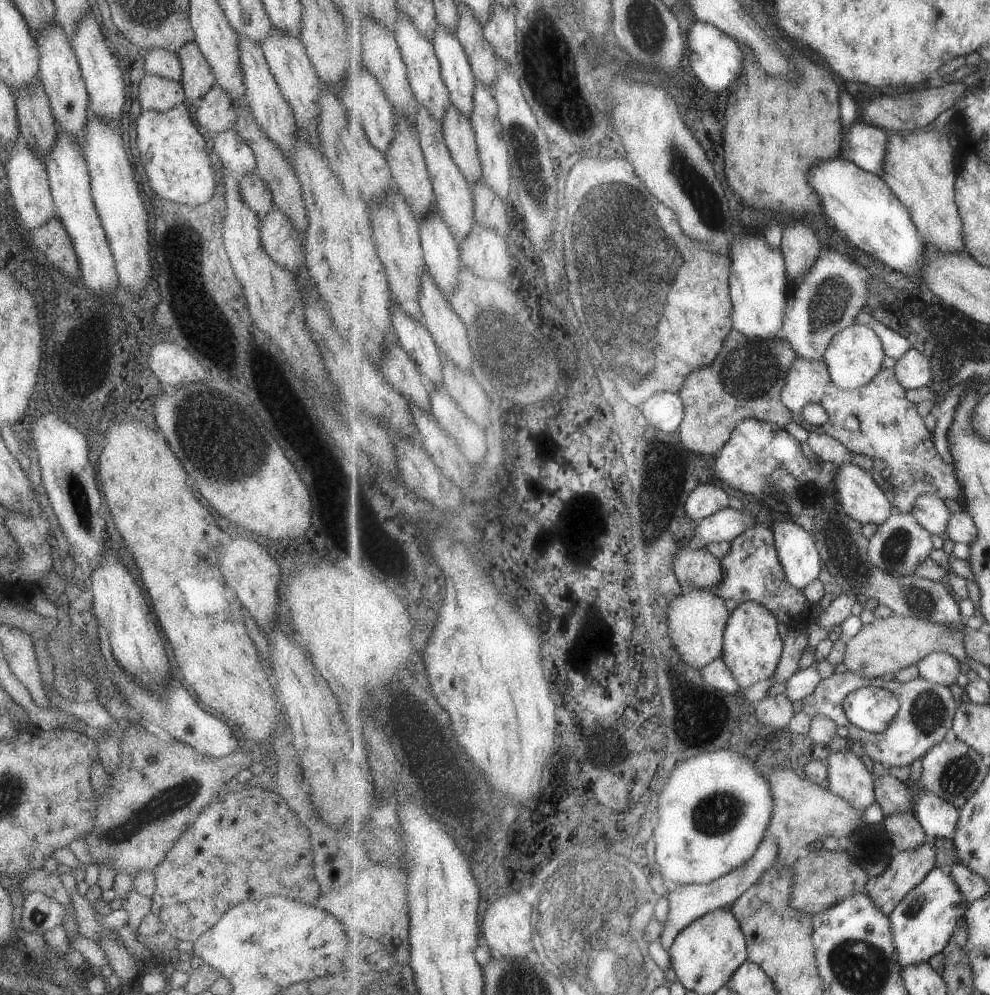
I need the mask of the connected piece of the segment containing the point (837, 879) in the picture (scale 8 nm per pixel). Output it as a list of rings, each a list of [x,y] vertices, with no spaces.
[[[821,848],[811,851],[804,858],[799,858],[793,868],[793,877],[796,885],[791,895],[791,906],[809,915],[825,912],[833,904],[843,902],[852,894],[866,894],[871,891],[874,885],[865,869],[859,868],[857,864],[852,864],[851,856],[846,851]]]

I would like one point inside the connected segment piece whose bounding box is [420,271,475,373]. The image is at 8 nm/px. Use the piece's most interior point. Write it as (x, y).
(449, 330)

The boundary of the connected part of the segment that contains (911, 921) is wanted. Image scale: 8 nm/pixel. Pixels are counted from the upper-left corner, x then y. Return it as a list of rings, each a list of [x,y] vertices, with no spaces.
[[[932,868],[921,884],[907,892],[907,896],[889,914],[893,940],[902,966],[929,962],[932,956],[944,952],[970,905],[948,868]]]

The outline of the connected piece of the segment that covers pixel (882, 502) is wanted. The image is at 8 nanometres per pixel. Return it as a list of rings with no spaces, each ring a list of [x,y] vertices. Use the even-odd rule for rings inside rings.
[[[856,463],[838,466],[837,498],[840,509],[861,524],[883,524],[897,510],[882,486],[877,486],[868,470]]]

